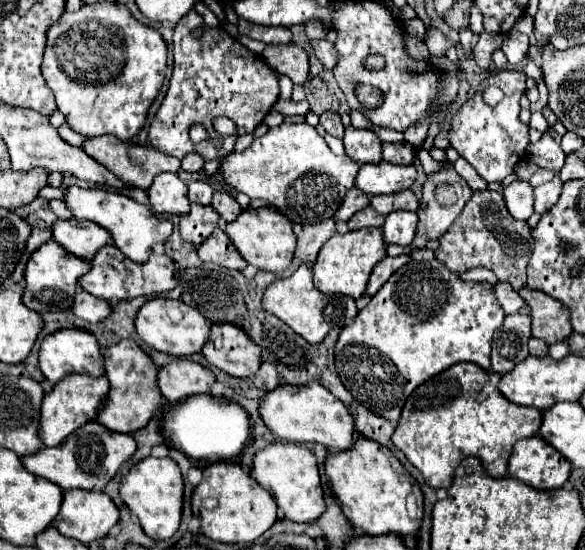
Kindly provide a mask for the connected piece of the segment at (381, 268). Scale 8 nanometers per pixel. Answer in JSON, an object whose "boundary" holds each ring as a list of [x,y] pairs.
{"boundary":[[[402,255],[402,257],[384,257],[380,263],[376,263],[376,267],[372,269],[372,275],[370,275],[370,281],[368,281],[368,287],[366,287],[366,293],[372,297],[376,295],[376,291],[390,279],[390,275],[400,269],[404,263],[408,263],[410,257]]]}

